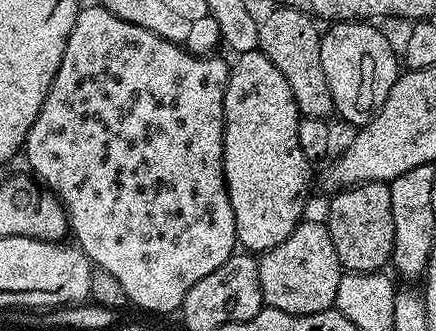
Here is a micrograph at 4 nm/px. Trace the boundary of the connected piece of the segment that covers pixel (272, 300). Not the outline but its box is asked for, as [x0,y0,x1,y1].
[258,219,344,315]

